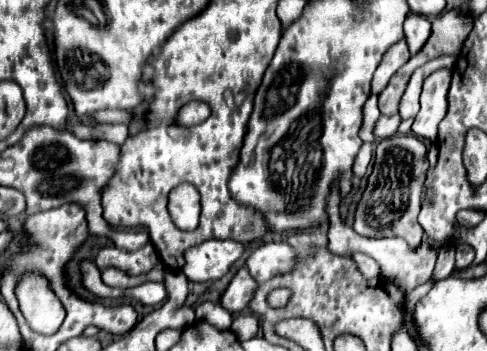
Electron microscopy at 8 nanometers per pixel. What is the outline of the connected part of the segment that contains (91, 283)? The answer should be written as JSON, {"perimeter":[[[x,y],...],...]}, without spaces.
{"perimeter":[[[84,262],[82,264],[82,282],[96,296],[102,296],[102,298],[108,298],[108,296],[110,298],[118,298],[118,296],[122,296],[122,290],[120,288],[110,288],[110,286],[106,286],[102,282],[100,272],[98,272],[98,268],[92,262]]]}

